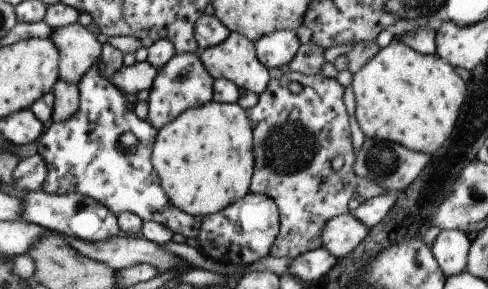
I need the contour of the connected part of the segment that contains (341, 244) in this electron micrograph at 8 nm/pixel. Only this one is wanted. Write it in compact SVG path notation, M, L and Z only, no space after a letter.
M349 212L335 216L328 219L321 228L321 248L327 250L336 260L342 259L365 239L369 230Z

